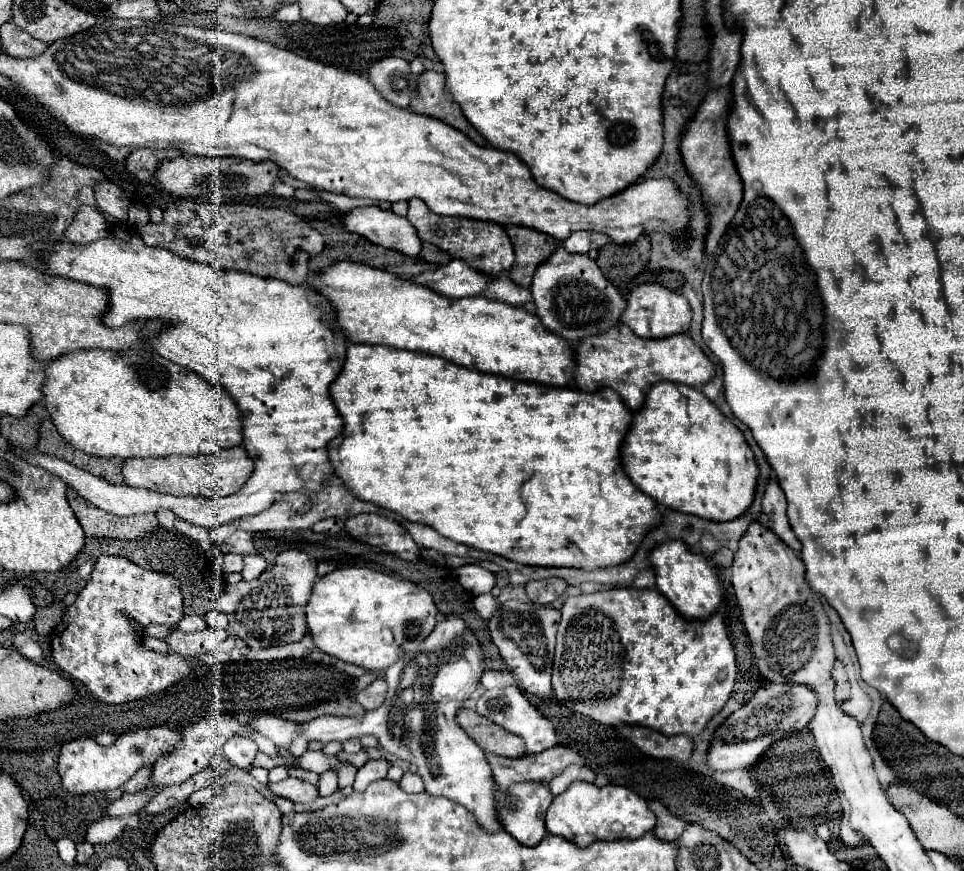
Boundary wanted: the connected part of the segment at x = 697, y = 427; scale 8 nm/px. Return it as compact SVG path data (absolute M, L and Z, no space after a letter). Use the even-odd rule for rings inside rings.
M671 381L655 383L641 407L641 411L633 413L631 431L625 437L621 447L621 459L631 481L651 499L661 503L663 507L697 515L709 521L733 521L737 515L743 515L753 499L759 479L759 467L755 463L755 455L749 449L745 437L705 395L687 385L677 385Z

